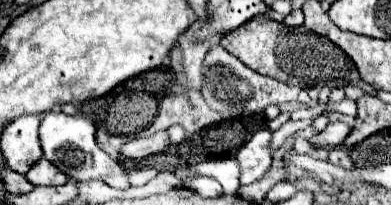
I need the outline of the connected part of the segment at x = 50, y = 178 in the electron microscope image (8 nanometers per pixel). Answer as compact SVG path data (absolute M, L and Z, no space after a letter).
M44 157L26 173L26 177L32 185L64 185L64 181L68 181L68 177Z

